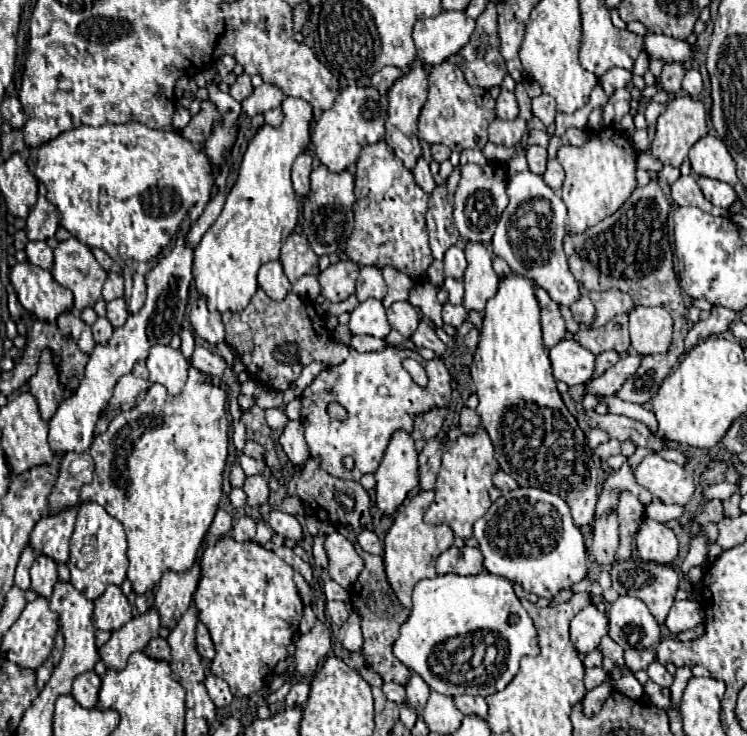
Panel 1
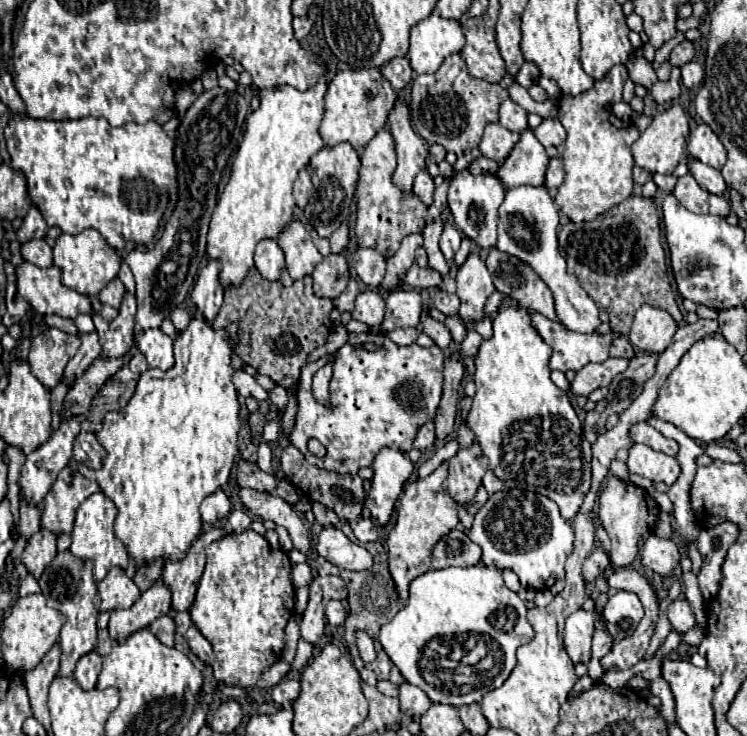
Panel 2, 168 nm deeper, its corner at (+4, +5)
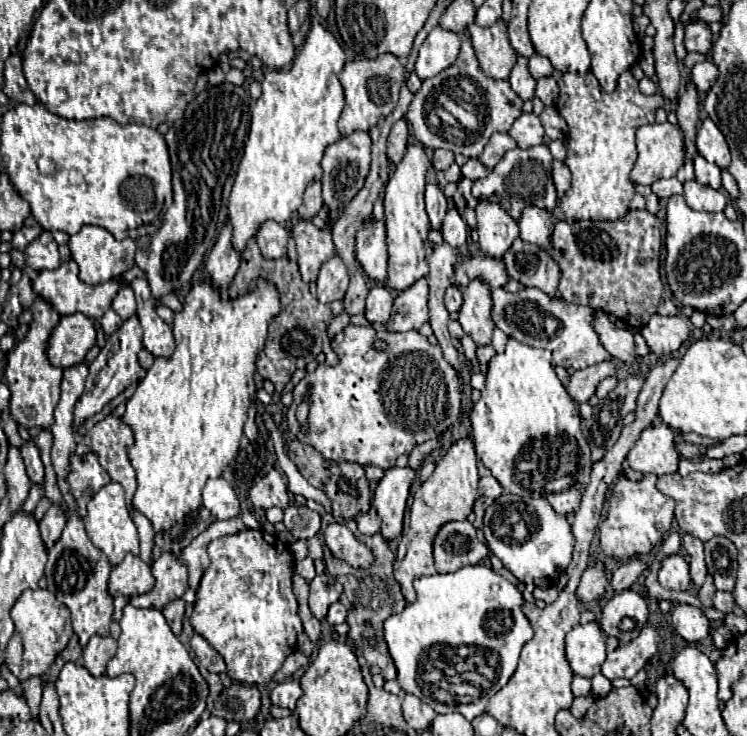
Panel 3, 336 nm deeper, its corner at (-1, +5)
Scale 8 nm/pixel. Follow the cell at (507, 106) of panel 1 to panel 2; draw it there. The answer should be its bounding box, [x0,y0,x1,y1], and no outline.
[499,99,527,133]

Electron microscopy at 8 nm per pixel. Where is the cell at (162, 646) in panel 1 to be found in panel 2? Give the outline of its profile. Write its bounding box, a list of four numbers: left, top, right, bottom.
[149,615,175,647]

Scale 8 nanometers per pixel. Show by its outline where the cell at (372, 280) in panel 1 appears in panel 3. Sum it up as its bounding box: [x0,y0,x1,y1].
[356,221,388,283]

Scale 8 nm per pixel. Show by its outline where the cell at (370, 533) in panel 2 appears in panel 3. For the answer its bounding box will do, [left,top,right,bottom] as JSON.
[356,509,380,535]

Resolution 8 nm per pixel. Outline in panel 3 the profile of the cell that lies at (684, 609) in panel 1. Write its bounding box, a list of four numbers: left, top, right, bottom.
[672,603,710,641]

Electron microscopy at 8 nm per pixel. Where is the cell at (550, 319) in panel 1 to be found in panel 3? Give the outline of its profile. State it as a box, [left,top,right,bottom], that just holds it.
[502,239,560,299]

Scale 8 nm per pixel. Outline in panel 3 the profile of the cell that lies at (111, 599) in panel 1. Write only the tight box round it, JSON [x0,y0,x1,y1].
[108,555,154,599]

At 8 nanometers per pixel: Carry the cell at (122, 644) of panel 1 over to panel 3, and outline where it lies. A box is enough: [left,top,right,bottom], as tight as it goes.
[130,553,188,611]

